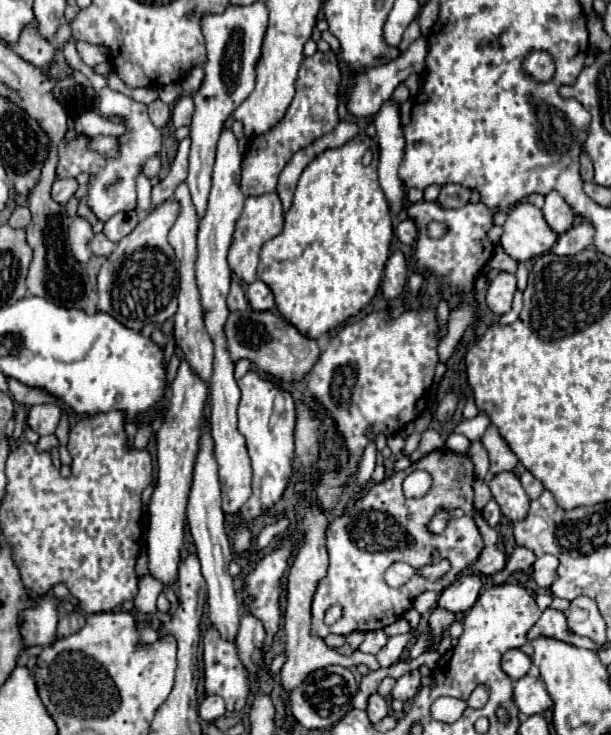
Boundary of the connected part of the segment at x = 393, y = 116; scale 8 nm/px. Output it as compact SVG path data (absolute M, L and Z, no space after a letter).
M387 101L377 117L377 143L379 143L379 183L395 213L403 209L403 183L399 183L399 159L403 159L403 131L399 123L399 105Z

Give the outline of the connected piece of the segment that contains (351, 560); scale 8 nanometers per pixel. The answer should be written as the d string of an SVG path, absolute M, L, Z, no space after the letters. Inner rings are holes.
M439 449L417 463L411 463L409 469L397 471L391 477L383 479L381 483L373 485L363 497L349 503L345 513L331 521L327 527L327 551L329 551L329 571L327 577L319 583L317 593L313 597L313 633L319 637L327 637L329 633L349 635L353 631L375 631L395 623L415 601L415 597L423 591L441 593L449 587L457 575L469 567L483 549L481 533L473 521L473 461L467 455ZM425 469L433 477L431 491L421 499L407 499L403 495L401 483L403 479L417 471ZM439 509L463 509L465 515L461 519L449 519L443 533L435 535L427 531L429 519ZM431 549L439 549L439 559L447 559L451 569L437 581L429 581L423 575L413 575L405 585L399 589L391 589L383 581L385 569L395 561L407 561L413 569L421 569L431 559ZM331 605L343 607L343 617L327 627L323 623L323 615Z

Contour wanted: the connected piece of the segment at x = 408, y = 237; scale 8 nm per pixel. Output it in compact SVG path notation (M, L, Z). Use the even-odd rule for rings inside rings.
M403 219L403 221L397 225L395 235L397 235L397 239L399 239L401 243L411 245L411 243L417 239L417 225L415 225L415 221L413 221L413 219Z

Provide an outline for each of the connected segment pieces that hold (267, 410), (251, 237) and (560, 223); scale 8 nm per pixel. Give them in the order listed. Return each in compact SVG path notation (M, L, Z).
M257 371L245 373L239 381L241 401L239 401L239 433L247 441L247 451L253 467L253 495L241 507L239 515L245 521L259 517L263 511L271 509L285 493L289 479L293 475L295 459L295 401L289 393L275 387L271 381L263 379Z
M265 193L265 195L245 199L245 209L243 209L239 223L237 223L237 229L235 229L235 243L231 245L231 251L229 251L231 271L241 281L253 283L257 279L255 269L257 269L259 251L261 251L263 243L273 239L275 235L279 235L281 229L283 229L283 209L281 209L281 199L277 193Z
M551 191L549 195L545 195L545 205L543 205L541 211L543 211L543 217L545 217L547 225L557 235L565 233L575 223L575 213L571 211L571 207L567 205L567 201L557 191Z

